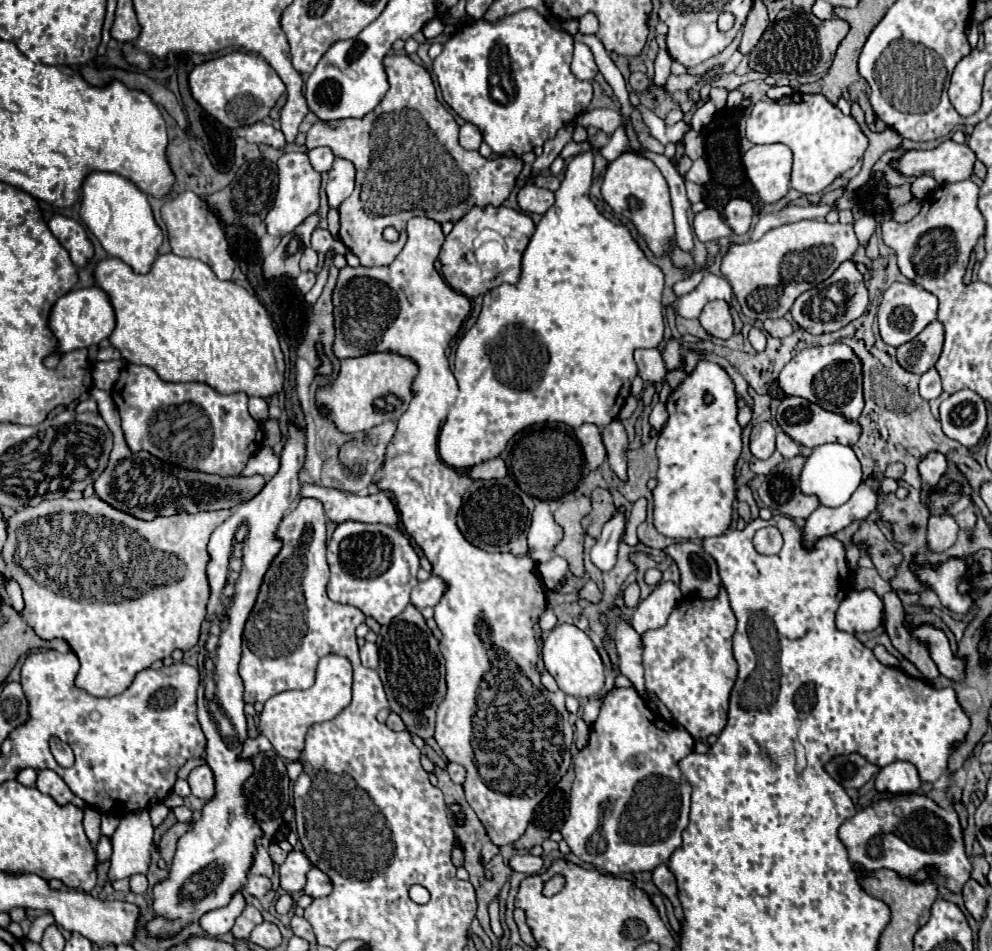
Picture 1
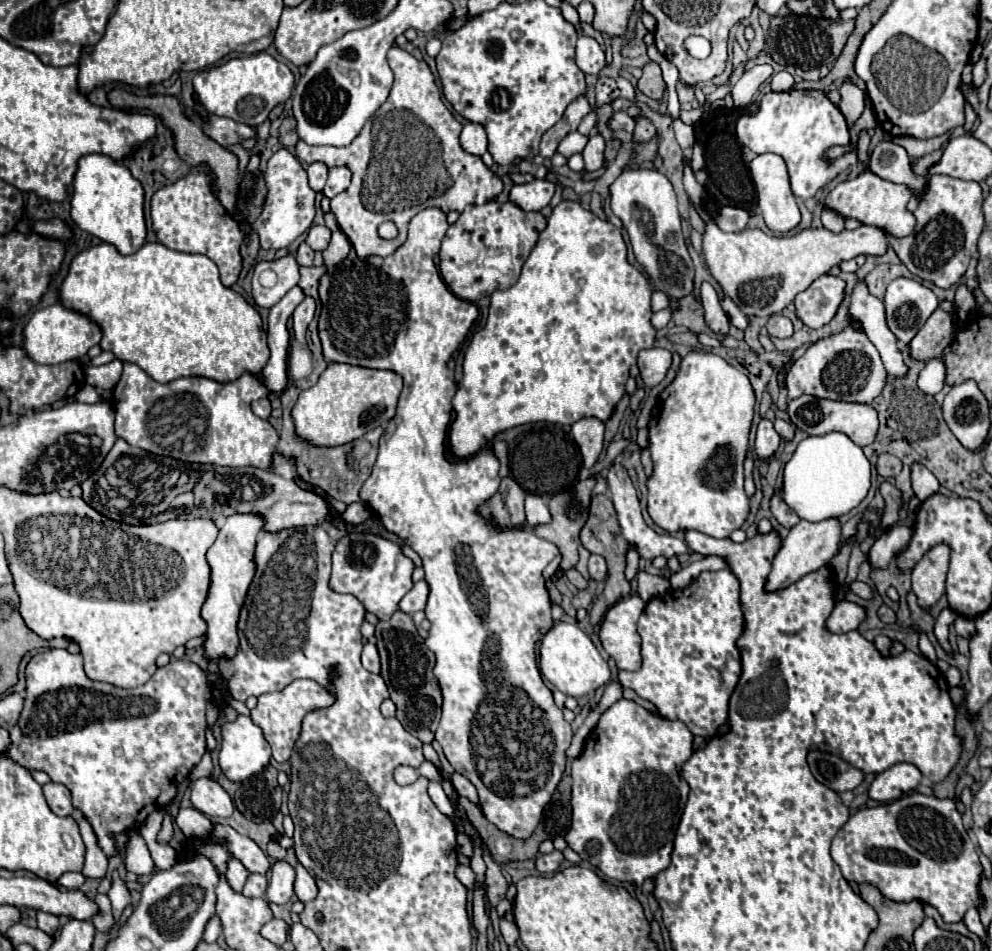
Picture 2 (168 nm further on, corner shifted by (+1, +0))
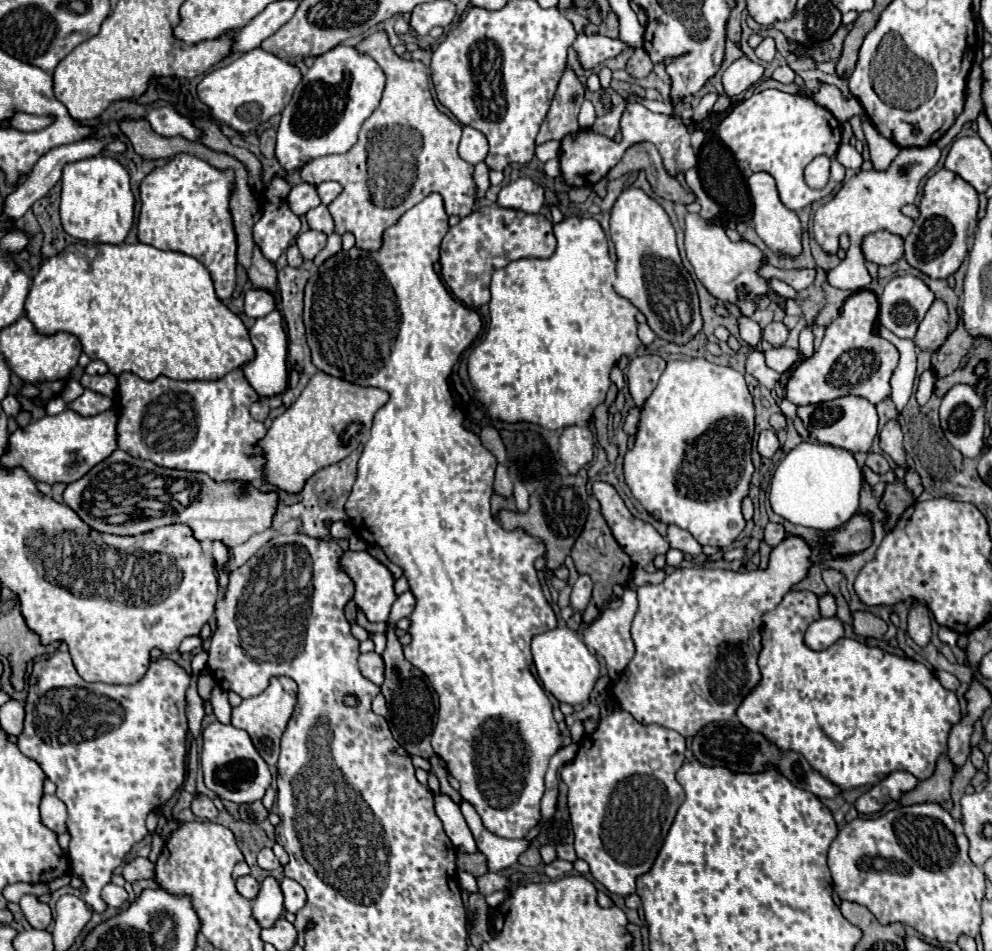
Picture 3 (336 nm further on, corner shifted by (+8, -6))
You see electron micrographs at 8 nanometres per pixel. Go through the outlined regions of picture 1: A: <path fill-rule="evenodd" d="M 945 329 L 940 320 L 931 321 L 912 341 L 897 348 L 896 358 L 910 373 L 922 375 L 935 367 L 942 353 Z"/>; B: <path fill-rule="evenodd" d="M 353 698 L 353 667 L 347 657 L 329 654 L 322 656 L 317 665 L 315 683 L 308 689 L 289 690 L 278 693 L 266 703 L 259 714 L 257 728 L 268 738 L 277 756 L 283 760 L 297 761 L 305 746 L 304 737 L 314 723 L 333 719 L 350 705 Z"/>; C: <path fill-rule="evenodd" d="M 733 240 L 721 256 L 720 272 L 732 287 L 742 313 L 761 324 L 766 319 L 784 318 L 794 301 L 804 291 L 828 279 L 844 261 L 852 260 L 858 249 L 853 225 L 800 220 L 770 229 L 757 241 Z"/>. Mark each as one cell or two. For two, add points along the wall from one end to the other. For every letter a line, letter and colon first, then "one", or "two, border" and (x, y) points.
A: one
B: one
C: one

